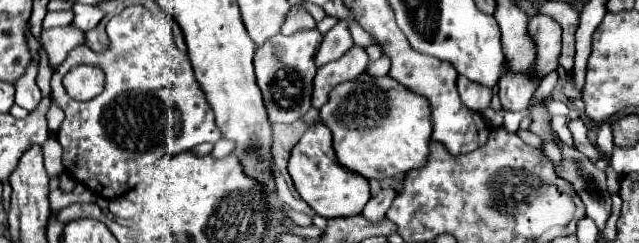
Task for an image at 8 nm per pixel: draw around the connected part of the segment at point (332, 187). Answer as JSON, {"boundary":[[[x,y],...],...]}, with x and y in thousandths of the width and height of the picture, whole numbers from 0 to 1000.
{"boundary":[[[491,506],[476,547],[476,564],[466,580],[466,597],[457,613],[457,638],[451,663],[451,712],[460,745],[460,770],[469,794],[469,811],[491,860],[491,877],[498,877],[510,901],[563,885],[570,844],[579,819],[576,745],[570,728],[563,728],[560,712],[538,695],[526,663],[526,630],[520,613],[520,547],[504,506]]]}

